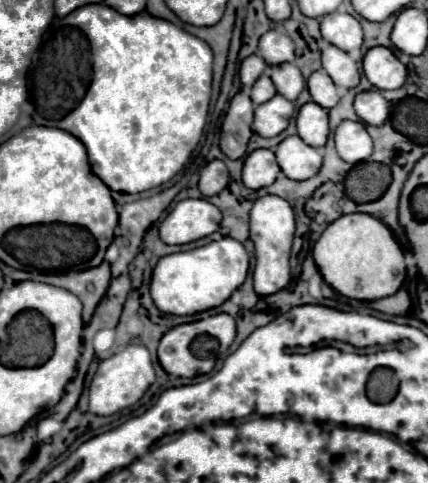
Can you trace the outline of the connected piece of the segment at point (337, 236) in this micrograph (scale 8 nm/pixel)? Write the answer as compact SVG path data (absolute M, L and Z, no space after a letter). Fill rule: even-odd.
M344 214L322 232L314 246L314 260L322 278L340 294L356 300L378 300L398 292L406 278L404 250L392 230L370 214Z

